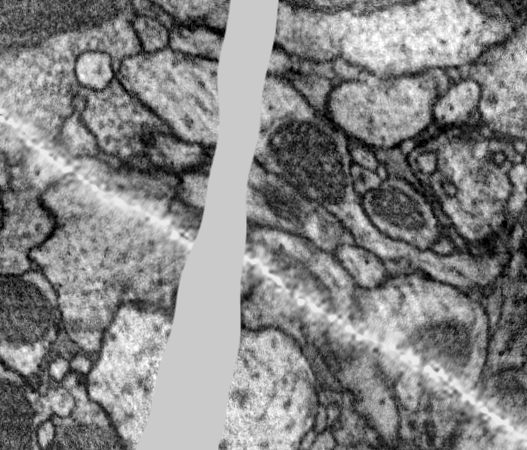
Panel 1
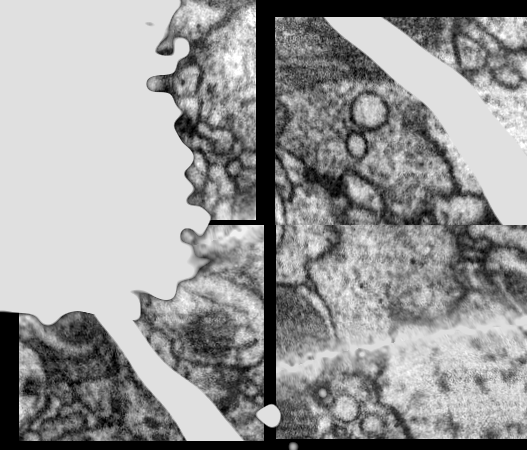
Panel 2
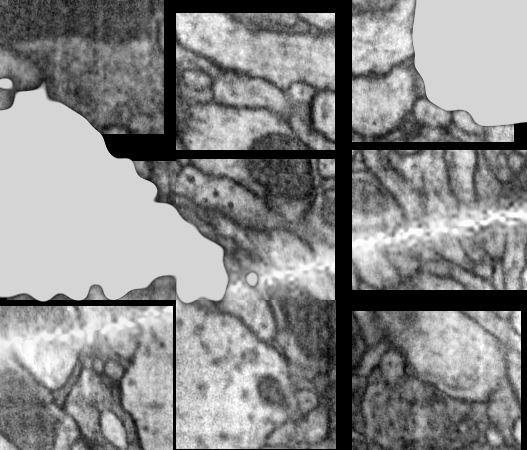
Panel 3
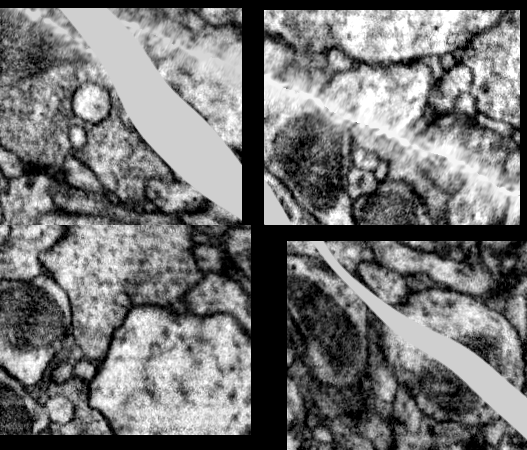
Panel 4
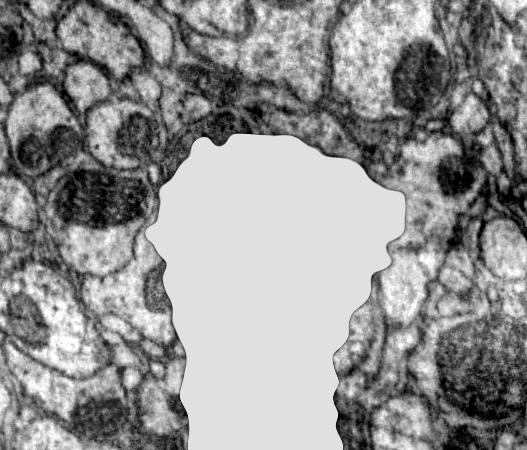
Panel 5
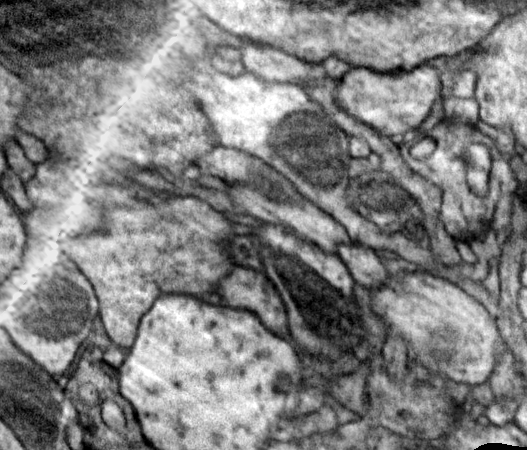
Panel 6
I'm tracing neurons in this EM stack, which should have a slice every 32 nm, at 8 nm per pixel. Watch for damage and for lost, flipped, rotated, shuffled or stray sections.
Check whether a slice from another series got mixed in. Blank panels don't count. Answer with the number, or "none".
5

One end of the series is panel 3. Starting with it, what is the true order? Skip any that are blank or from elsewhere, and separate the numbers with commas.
3, 6, 2, 4, 1

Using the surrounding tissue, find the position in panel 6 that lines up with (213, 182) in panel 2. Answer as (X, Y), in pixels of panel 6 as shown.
(495, 178)

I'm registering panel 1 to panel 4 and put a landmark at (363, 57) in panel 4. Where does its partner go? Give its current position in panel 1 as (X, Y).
(368, 69)

